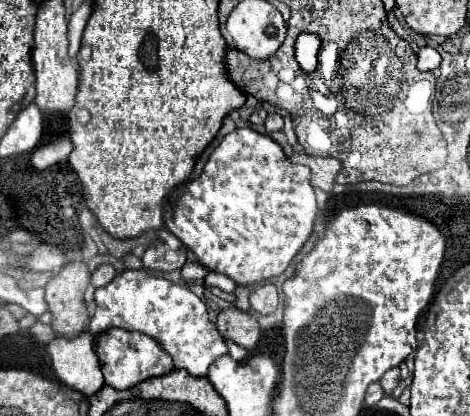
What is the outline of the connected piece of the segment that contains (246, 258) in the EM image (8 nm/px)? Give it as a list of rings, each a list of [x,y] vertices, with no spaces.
[[[248,126],[236,128],[212,150],[196,180],[178,184],[162,202],[166,228],[194,252],[208,270],[230,276],[240,286],[280,276],[312,234],[316,218],[316,196],[310,186],[310,168],[292,164],[280,144]]]

